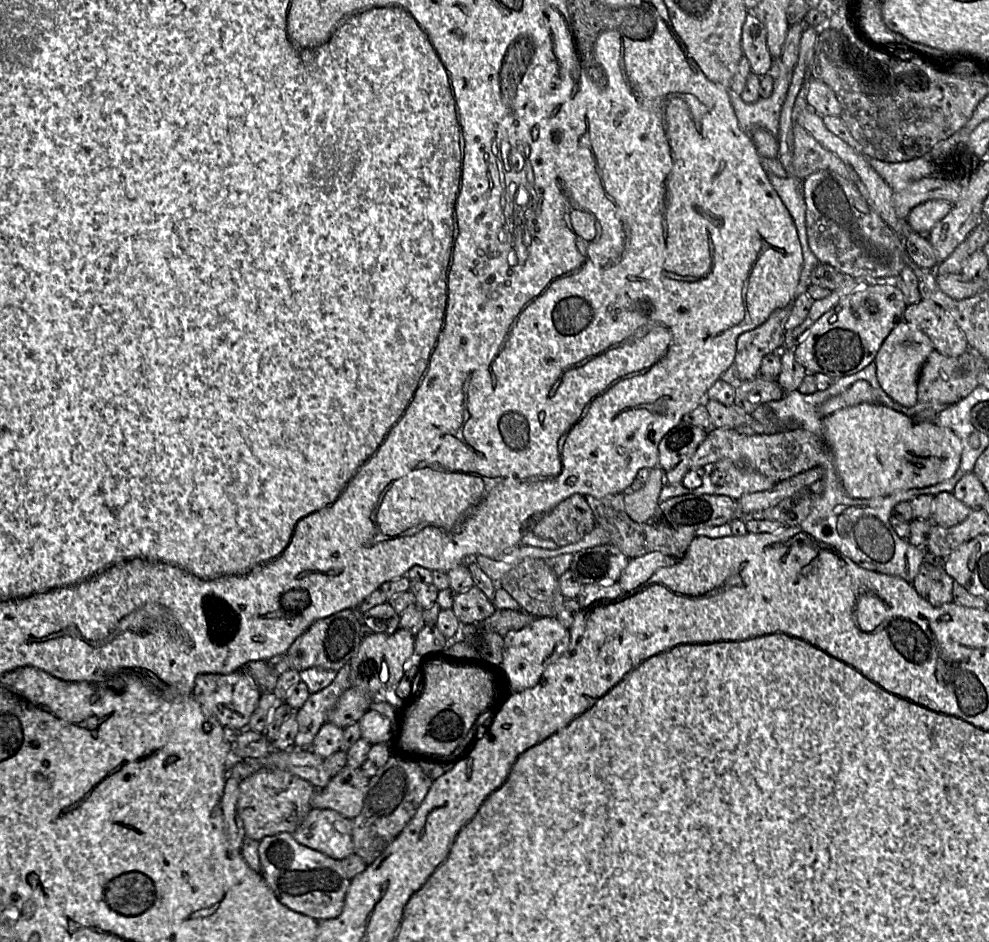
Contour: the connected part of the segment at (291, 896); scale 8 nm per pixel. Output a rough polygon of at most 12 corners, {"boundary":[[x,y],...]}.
{"boundary":[[290,833],[259,841],[260,874],[281,904],[338,917],[341,860]]}

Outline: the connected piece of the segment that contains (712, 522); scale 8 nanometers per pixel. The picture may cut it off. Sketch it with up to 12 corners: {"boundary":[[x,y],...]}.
{"boundary":[[685,494],[659,503],[651,523],[685,555],[699,528],[742,518],[738,500]]}

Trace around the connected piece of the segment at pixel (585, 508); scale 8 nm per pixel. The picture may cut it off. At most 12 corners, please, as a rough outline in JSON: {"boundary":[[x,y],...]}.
{"boundary":[[584,495],[545,512],[532,533],[563,547],[596,526]]}

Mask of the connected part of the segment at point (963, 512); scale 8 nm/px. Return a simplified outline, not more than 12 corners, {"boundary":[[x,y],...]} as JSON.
{"boundary":[[951,492],[932,501],[932,524],[949,528],[972,508]]}

